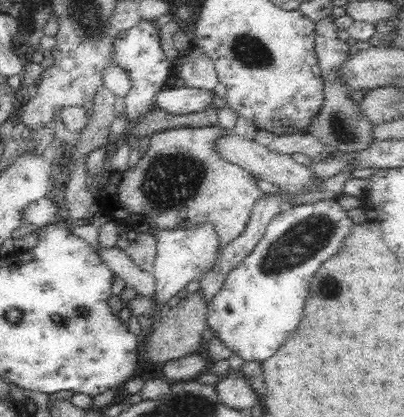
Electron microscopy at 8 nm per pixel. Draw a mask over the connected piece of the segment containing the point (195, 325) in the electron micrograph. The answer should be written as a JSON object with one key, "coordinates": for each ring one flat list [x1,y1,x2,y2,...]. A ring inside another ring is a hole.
{"coordinates":[[199,290,182,295,177,306,169,308,159,324,155,326,149,340,147,360,151,365,163,366,165,362,175,360,190,354,204,353,203,330,207,327,207,304]]}

